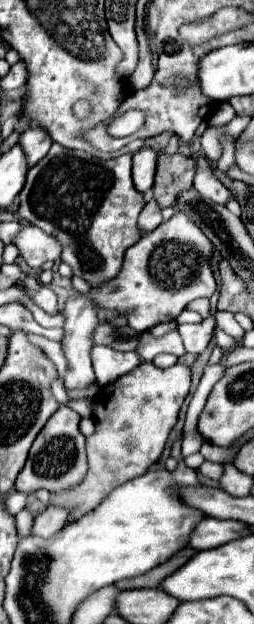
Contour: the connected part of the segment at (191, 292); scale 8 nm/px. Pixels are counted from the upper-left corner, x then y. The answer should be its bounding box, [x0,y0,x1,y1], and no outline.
[94,212,216,332]

